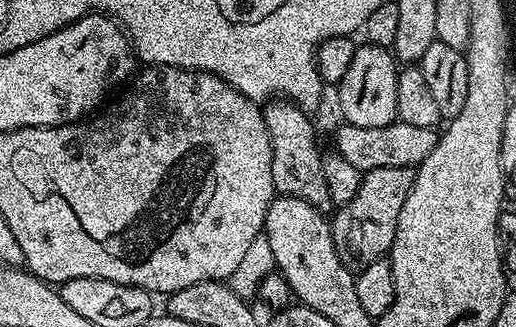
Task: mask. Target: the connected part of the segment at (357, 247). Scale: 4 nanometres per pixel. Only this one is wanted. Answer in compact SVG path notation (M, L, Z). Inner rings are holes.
M412 168L372 169L362 175L355 198L340 205L332 213L335 250L350 272L362 272L367 266L371 266L371 262L382 259L392 249L395 226L399 226L399 210L403 210L403 202L407 202L414 175Z

